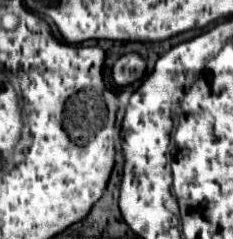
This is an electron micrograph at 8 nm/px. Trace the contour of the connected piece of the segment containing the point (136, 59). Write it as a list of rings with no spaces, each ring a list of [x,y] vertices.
[[[127,53],[119,57],[111,69],[111,79],[115,85],[129,85],[141,79],[145,73],[145,61],[137,53]]]

